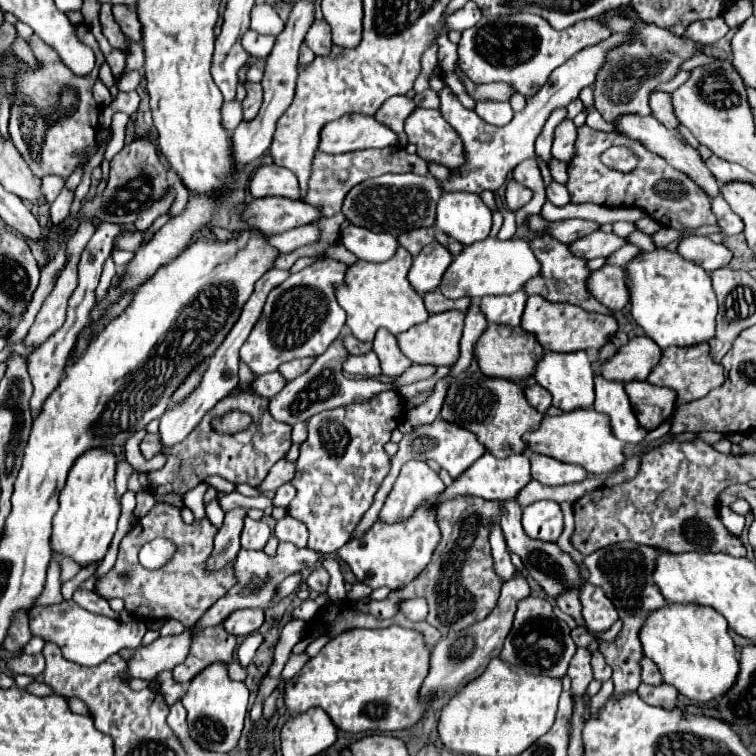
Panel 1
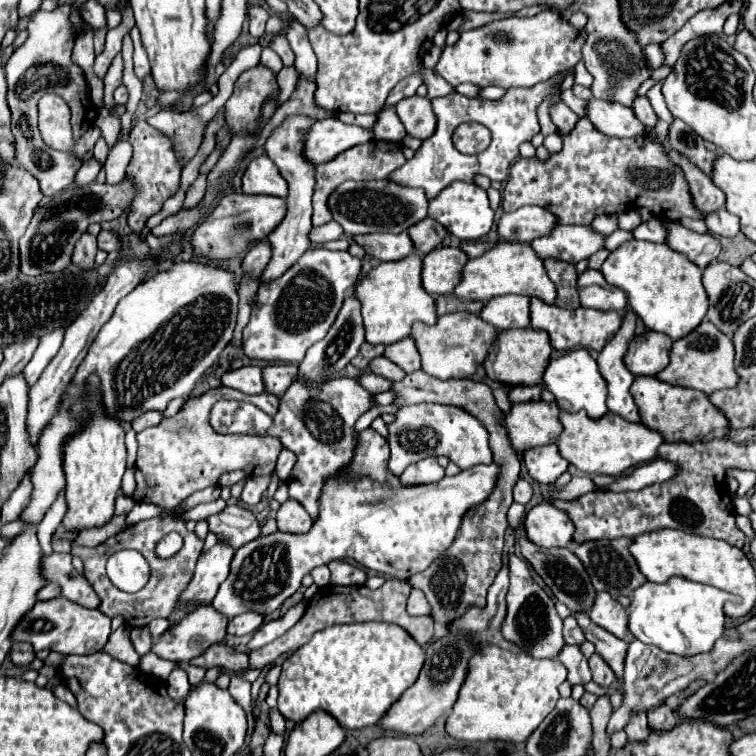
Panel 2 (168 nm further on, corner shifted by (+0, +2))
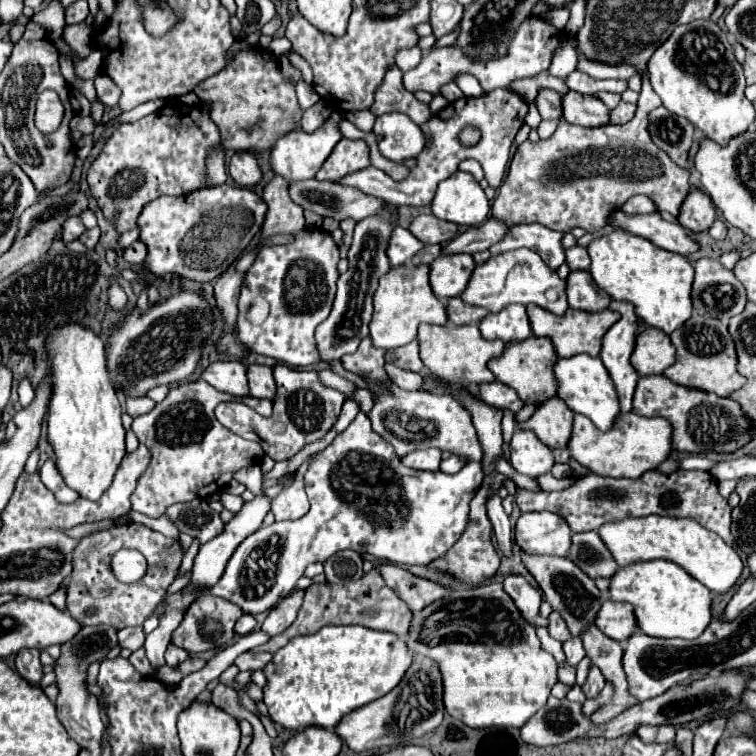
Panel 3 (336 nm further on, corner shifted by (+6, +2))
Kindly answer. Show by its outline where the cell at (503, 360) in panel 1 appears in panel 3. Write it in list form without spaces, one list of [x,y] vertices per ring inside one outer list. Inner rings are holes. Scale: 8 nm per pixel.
[[[530,335],[526,341],[514,341],[514,345],[506,345],[502,355],[490,361],[488,367],[494,373],[494,377],[500,383],[512,387],[524,403],[542,403],[556,395],[556,379],[552,371],[554,361],[556,361],[556,351],[552,341],[546,337]]]

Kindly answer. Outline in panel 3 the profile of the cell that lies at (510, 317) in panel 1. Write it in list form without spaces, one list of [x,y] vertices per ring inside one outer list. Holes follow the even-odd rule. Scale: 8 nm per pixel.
[[[506,305],[506,309],[498,313],[488,313],[480,321],[480,331],[484,339],[502,339],[504,343],[522,341],[532,333],[526,307],[522,305]]]

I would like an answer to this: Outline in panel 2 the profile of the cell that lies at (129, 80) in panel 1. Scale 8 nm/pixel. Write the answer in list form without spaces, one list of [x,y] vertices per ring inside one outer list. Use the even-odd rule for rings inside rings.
[[[136,27],[130,31],[130,35],[132,35],[132,41],[134,41],[134,73],[138,75],[138,79],[144,79],[144,75],[150,73],[150,63],[148,63],[148,57],[146,57],[146,49],[142,47],[140,33],[138,33]]]

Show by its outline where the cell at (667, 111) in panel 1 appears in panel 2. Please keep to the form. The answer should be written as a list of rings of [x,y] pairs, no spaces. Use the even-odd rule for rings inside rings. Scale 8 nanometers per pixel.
[[[636,97],[634,103],[632,103],[632,111],[638,117],[638,121],[642,121],[646,127],[652,127],[658,121],[658,117],[652,111],[652,105],[650,105],[650,101],[646,97]]]

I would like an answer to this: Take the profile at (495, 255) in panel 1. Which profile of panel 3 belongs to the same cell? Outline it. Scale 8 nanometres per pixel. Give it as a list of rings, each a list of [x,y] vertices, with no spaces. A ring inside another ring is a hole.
[[[516,249],[510,253],[500,253],[500,255],[490,257],[486,263],[476,265],[460,299],[466,301],[468,305],[484,307],[492,313],[496,313],[498,309],[502,309],[510,303],[520,303],[520,305],[534,303],[556,315],[562,315],[568,309],[566,281],[560,279],[556,271],[548,269],[546,263],[538,257],[538,253],[534,253],[530,249]]]

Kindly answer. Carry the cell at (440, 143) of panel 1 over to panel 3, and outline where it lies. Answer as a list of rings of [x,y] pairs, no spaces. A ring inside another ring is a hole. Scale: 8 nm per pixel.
[[[392,67],[386,73],[382,85],[376,91],[376,99],[370,111],[376,117],[394,111],[406,113],[416,125],[424,125],[432,117],[430,107],[426,103],[420,103],[410,91],[406,91],[406,87],[402,85],[402,71],[398,67]]]

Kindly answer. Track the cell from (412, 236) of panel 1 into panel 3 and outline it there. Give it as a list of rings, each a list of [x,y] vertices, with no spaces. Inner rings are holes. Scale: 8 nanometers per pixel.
[[[418,215],[416,219],[412,219],[408,229],[424,245],[446,243],[448,239],[454,239],[458,235],[458,225],[448,223],[448,221],[440,221],[434,215]]]

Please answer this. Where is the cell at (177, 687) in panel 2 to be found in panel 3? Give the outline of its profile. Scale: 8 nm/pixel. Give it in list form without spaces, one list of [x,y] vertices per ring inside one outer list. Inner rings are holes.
[[[170,645],[170,649],[166,651],[166,665],[168,667],[178,667],[186,659],[188,659],[188,653],[176,645]]]

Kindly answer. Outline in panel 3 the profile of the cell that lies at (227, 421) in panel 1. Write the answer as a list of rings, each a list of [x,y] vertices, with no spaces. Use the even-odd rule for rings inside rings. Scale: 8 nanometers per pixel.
[[[276,365],[272,367],[272,371],[278,391],[274,397],[274,413],[270,417],[258,415],[248,405],[226,401],[216,407],[216,419],[232,433],[250,441],[258,441],[264,453],[274,457],[276,461],[288,461],[300,449],[304,449],[304,445],[322,439],[322,435],[326,435],[334,427],[346,397],[340,391],[326,387],[316,371],[294,371],[286,365]]]

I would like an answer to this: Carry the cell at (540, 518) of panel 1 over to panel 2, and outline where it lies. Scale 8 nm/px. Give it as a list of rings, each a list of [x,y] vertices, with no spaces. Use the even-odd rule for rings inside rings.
[[[544,501],[526,513],[524,531],[526,537],[542,549],[568,547],[572,543],[574,523],[564,511]]]

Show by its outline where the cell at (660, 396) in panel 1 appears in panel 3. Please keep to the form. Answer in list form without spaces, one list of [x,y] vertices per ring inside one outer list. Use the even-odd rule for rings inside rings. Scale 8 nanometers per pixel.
[[[664,375],[640,377],[634,391],[634,413],[642,417],[662,417],[674,427],[672,451],[680,453],[732,453],[750,441],[750,419],[732,399],[700,389],[672,383]]]

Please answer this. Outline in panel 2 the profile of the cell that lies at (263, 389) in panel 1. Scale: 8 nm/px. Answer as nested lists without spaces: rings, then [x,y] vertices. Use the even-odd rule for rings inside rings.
[[[248,365],[248,367],[240,367],[234,371],[226,371],[220,377],[222,385],[238,389],[242,393],[248,395],[256,395],[256,393],[264,393],[264,381],[260,377],[260,367],[256,365]]]

